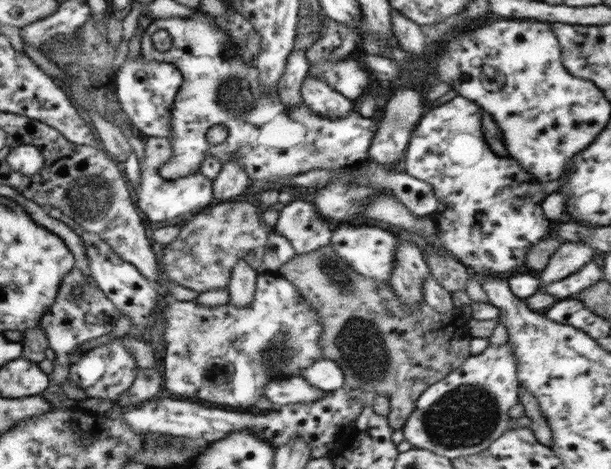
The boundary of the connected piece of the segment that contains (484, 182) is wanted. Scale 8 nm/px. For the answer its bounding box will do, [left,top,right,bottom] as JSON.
[401,95,552,277]

